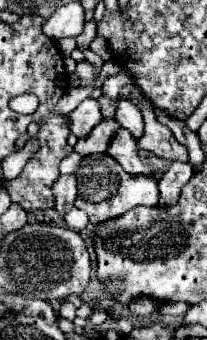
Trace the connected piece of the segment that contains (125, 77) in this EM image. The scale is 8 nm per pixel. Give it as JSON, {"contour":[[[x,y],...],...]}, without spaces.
{"contour":[[[121,70],[121,72],[113,74],[113,76],[109,76],[109,78],[103,82],[101,90],[103,90],[103,94],[105,94],[107,98],[111,98],[113,102],[117,102],[121,88],[123,88],[125,84],[131,84],[131,82],[133,82],[133,76],[131,76],[129,72]]]}

